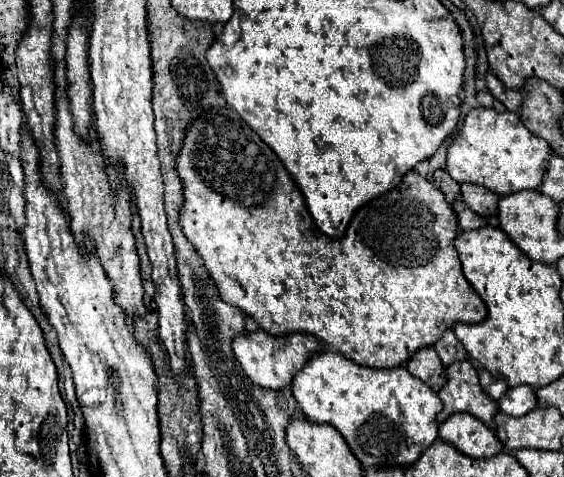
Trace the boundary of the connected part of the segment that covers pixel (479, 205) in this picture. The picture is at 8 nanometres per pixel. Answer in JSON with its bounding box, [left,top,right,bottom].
[461,184,499,216]

